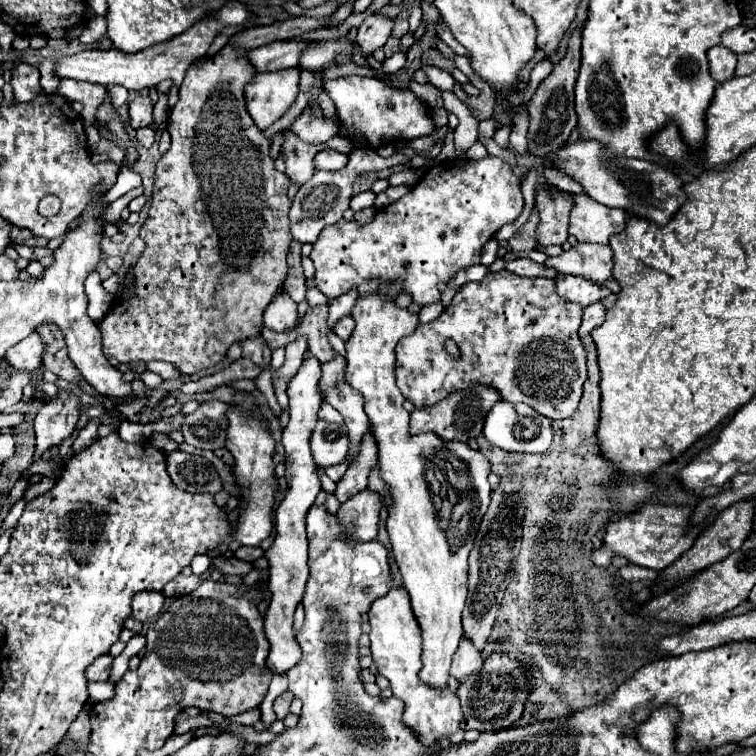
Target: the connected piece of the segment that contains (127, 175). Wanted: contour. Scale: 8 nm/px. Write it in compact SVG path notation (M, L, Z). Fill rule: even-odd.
M122 167L118 173L115 185L106 193L104 201L112 203L121 195L142 185L141 176L130 167Z

